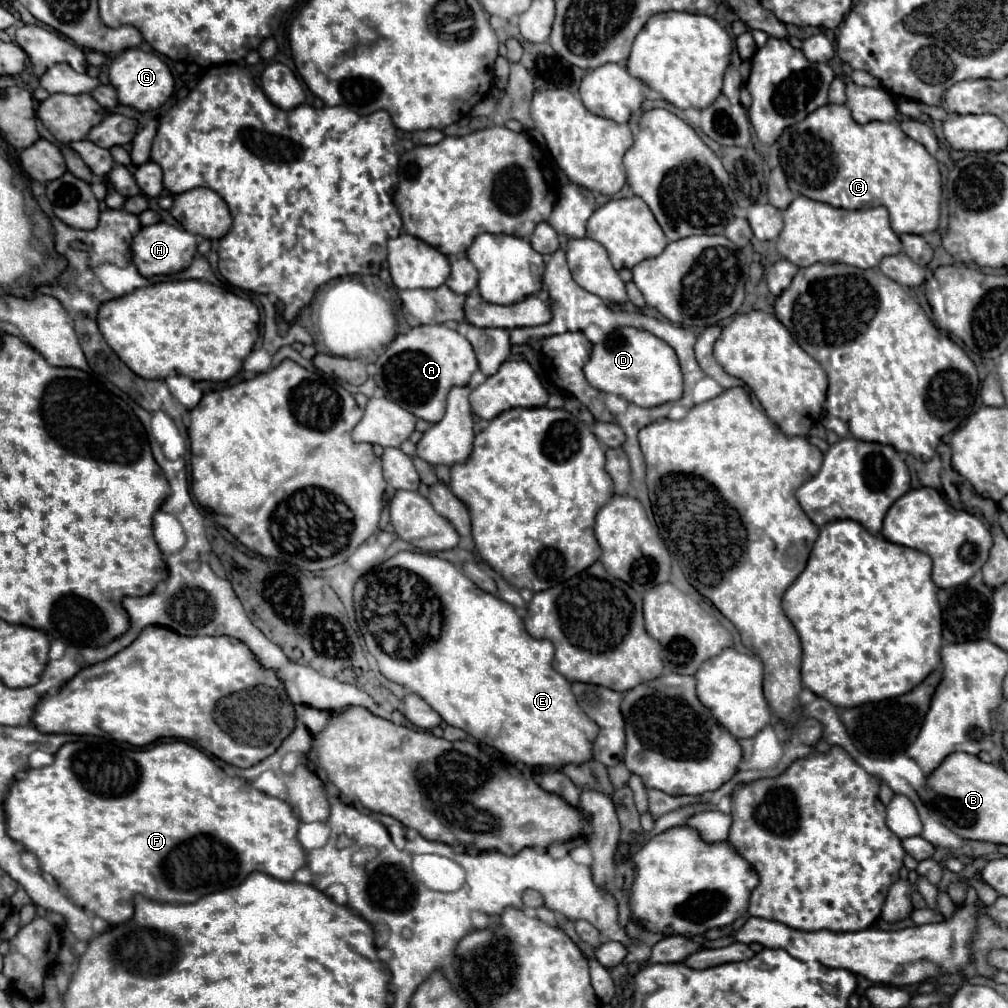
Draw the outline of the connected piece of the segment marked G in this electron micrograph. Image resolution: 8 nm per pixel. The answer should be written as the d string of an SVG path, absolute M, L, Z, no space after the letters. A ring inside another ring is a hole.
M131 48L121 52L109 66L109 82L117 90L119 102L135 108L137 112L157 110L173 92L173 76L167 64L153 52L143 52L141 48Z

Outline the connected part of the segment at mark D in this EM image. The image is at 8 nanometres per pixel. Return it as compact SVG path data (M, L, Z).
M629 326L617 328L603 342L593 344L591 360L585 364L583 372L593 388L623 396L641 408L673 402L683 394L683 374L675 350L651 332Z

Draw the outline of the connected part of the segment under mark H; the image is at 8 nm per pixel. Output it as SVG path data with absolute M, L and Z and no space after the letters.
M157 222L157 224L141 228L141 232L133 238L133 244L131 244L133 262L139 270L139 274L145 278L167 276L167 274L185 270L191 264L191 260L195 258L195 252L197 252L197 236L187 232L181 226L171 226L165 222Z

